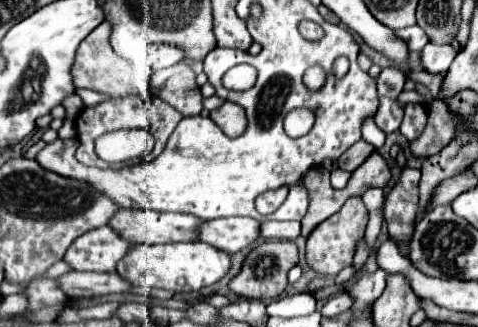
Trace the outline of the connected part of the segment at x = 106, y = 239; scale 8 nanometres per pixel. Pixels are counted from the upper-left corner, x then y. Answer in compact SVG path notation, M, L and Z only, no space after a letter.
M102 226L82 234L64 254L64 262L72 270L114 272L118 260L132 244L122 240L110 226Z

